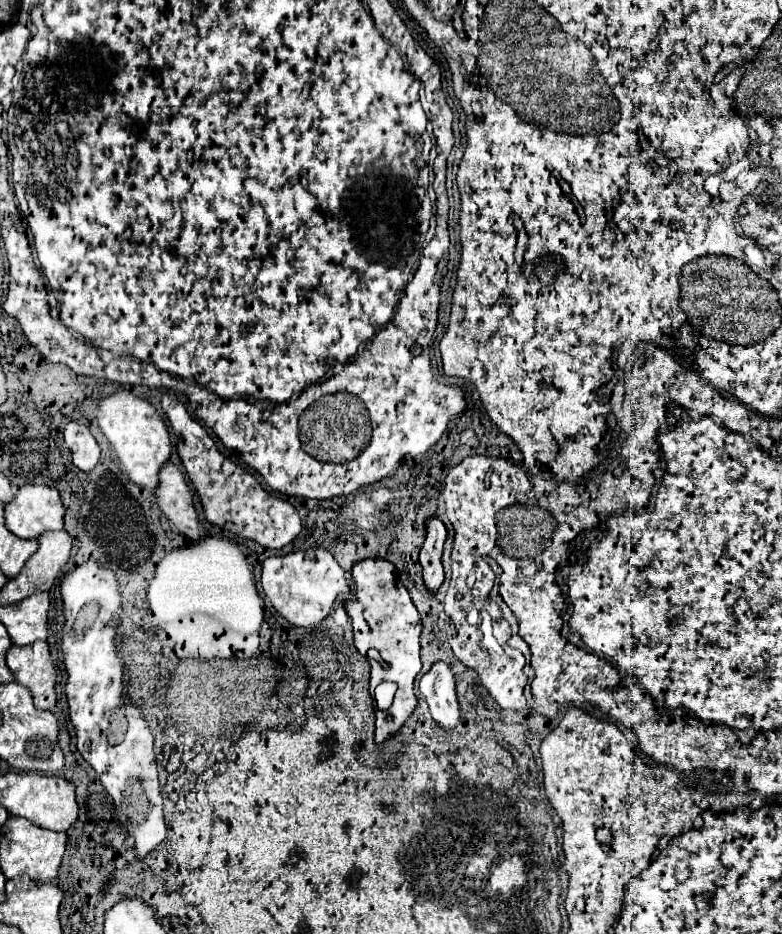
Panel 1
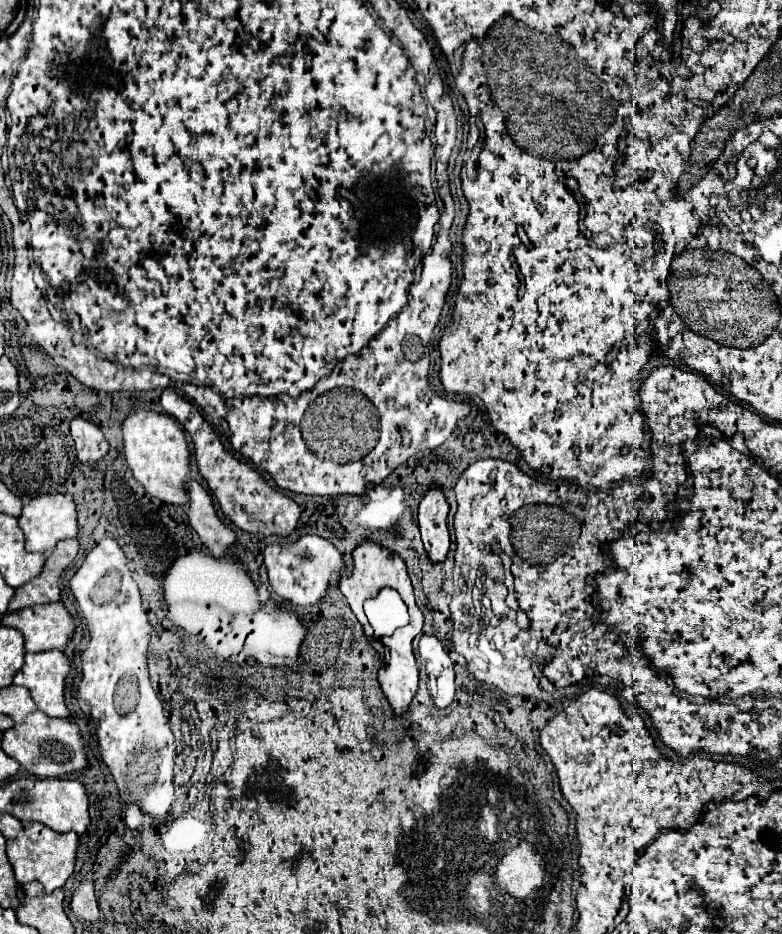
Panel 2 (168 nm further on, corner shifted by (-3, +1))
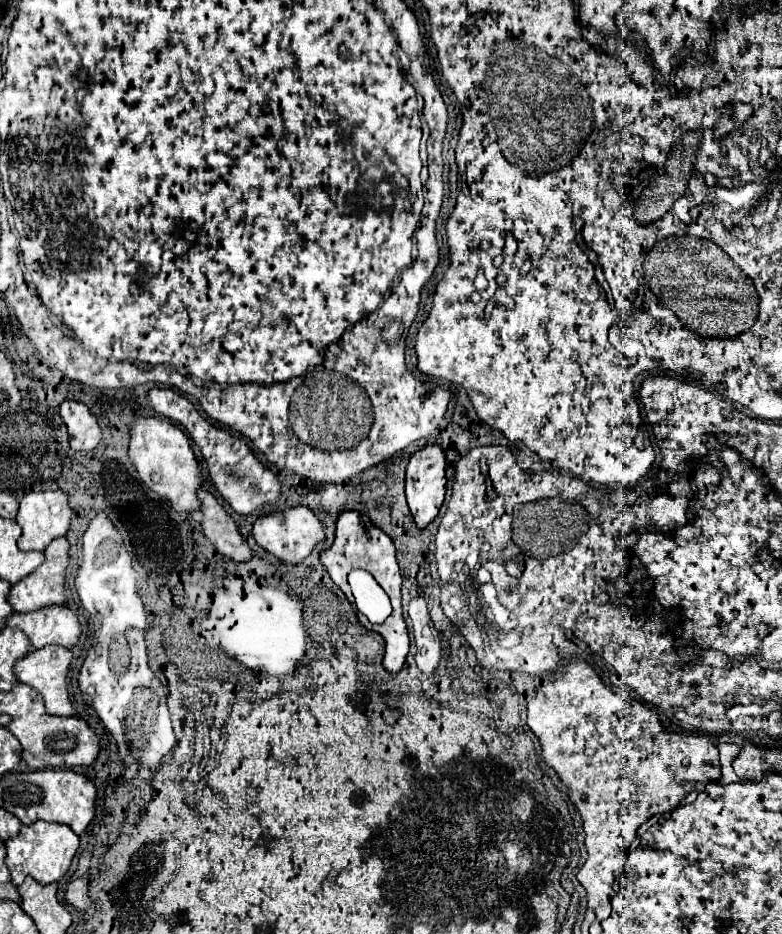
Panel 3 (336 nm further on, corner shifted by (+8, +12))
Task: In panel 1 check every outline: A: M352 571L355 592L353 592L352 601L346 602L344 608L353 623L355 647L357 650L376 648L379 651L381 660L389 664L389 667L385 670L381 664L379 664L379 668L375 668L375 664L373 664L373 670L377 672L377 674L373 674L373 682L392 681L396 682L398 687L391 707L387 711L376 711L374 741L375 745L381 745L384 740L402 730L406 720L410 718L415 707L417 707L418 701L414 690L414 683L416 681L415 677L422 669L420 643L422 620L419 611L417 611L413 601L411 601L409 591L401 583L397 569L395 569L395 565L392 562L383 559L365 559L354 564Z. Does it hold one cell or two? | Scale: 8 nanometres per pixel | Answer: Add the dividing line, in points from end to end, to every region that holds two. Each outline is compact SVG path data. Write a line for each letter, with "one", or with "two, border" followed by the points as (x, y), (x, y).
A: one

